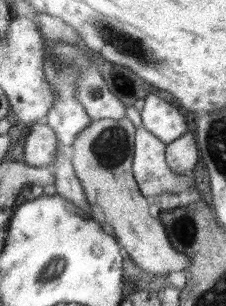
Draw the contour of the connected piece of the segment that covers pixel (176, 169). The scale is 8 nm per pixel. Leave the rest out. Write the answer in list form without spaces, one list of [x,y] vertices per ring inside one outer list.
[[[188,130],[179,139],[167,144],[165,159],[171,171],[177,175],[186,175],[195,169],[199,154],[196,139]]]

